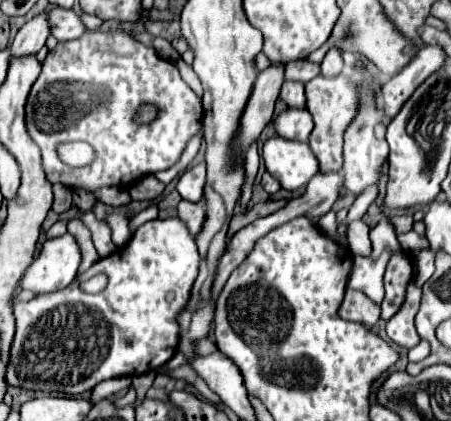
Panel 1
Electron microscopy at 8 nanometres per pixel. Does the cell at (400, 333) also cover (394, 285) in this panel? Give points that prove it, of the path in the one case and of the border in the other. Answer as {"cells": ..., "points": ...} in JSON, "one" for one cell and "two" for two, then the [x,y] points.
{"cells":"two","points":[[387,321],[401,309],[402,302],[405,300],[406,288],[409,281],[412,280]]}

